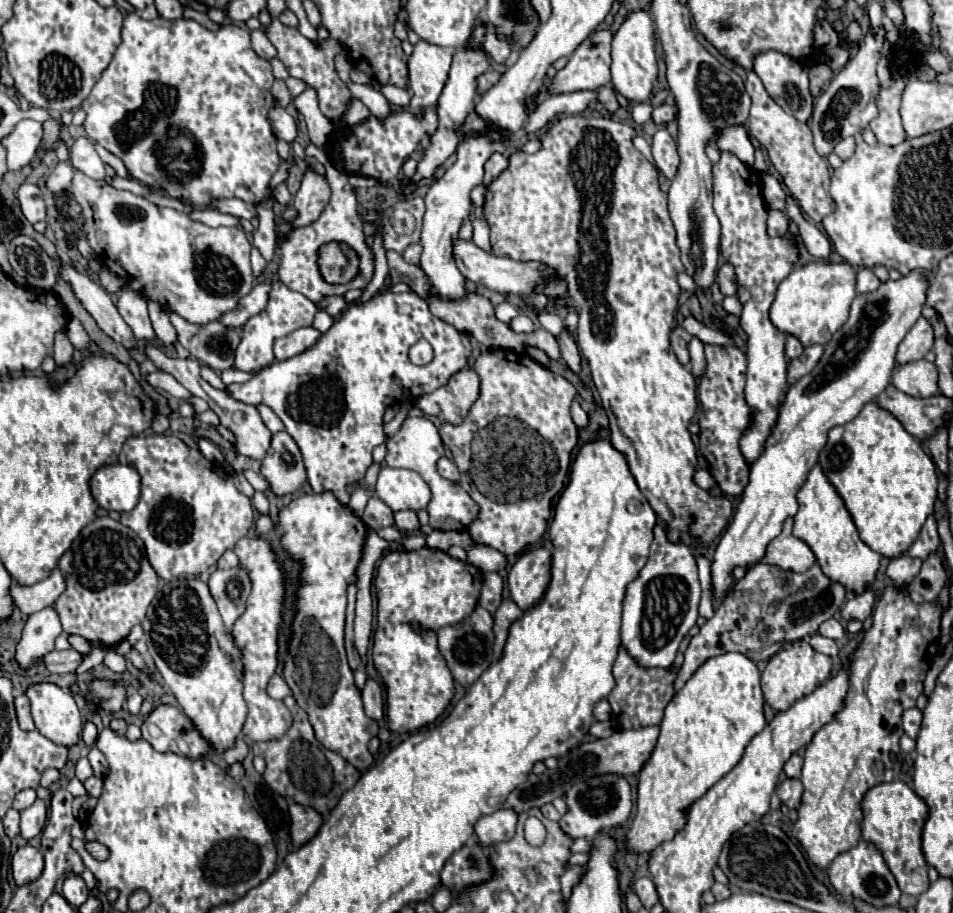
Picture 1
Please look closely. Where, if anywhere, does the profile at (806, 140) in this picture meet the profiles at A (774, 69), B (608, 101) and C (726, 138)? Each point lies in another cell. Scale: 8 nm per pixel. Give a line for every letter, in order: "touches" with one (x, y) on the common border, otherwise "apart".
A: touches (774, 99)
B: apart
C: touches (748, 135)

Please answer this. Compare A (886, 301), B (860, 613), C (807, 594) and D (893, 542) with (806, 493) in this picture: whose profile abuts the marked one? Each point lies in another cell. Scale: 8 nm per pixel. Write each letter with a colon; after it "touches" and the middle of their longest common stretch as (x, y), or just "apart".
A: touches (800, 488)
B: touches (860, 593)
C: touches (831, 579)
D: touches (848, 511)

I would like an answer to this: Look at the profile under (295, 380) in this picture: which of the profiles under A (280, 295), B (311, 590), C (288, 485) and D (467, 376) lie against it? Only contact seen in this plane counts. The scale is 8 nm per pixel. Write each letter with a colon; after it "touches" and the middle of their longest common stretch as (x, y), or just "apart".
A: touches (263, 367)
B: touches (330, 493)
C: touches (300, 453)
D: touches (442, 385)

